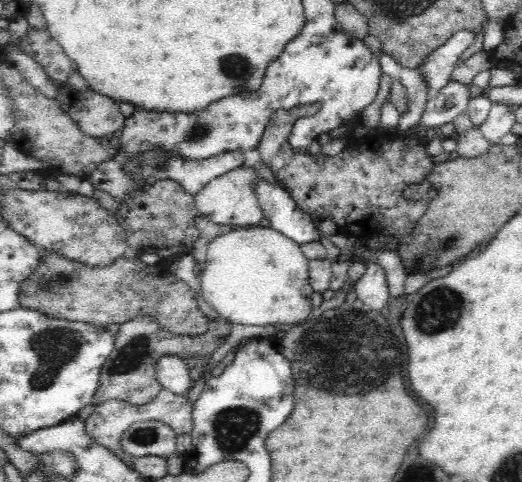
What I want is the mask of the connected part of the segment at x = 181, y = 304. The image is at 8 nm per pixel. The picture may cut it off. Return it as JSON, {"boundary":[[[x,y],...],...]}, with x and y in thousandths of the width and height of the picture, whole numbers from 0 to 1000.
{"boundary":[[[117,529],[84,531],[77,548],[52,579],[42,585],[34,622],[38,635],[56,643],[73,643],[98,660],[121,662],[132,668],[161,668],[163,672],[203,678],[211,672],[234,674],[257,660],[280,654],[293,658],[303,674],[333,693],[356,693],[375,699],[395,689],[397,656],[379,643],[374,604],[360,589],[343,581],[324,564],[320,533],[310,533],[301,548],[284,550],[266,535],[241,539],[230,535],[201,554],[178,554],[121,535]]]}

